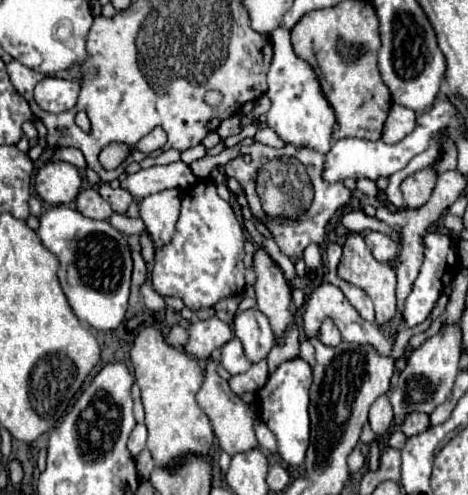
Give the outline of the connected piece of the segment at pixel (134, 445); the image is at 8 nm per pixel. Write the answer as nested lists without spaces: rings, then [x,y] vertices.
[[[137,423],[129,439],[129,451],[137,457],[137,453],[145,447],[145,441],[147,441],[147,427],[143,423]]]

